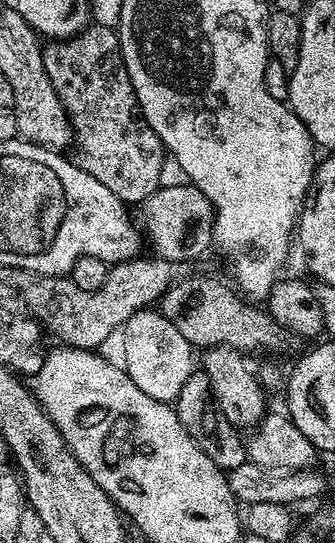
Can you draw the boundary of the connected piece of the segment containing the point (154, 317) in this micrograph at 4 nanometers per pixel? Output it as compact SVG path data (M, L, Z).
M145 308L134 312L130 320L124 323L124 359L122 365L128 371L130 380L146 392L146 396L154 396L159 402L175 403L178 392L182 392L182 384L194 372L192 354L194 347L188 343L186 336L166 320L166 316L156 308Z

